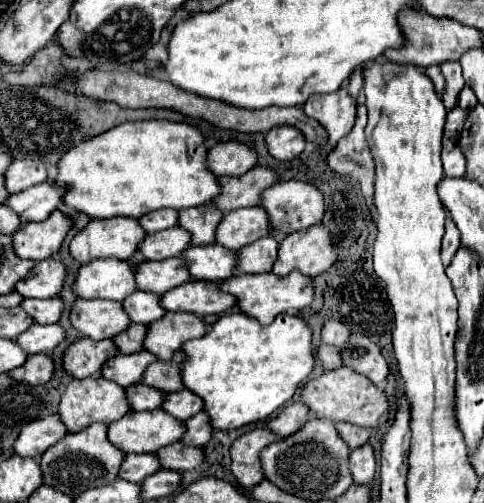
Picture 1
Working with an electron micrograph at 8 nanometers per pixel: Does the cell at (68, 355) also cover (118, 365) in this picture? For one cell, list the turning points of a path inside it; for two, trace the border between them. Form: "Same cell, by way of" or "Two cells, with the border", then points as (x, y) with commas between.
Two cells, with the border (99, 376), (103, 364), (105, 364), (105, 362), (109, 360), (109, 358), (116, 356), (118, 353)

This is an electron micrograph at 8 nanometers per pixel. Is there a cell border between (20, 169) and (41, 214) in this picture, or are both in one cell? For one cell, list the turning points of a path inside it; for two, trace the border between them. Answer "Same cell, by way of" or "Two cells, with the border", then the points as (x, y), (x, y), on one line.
Two cells, with the border (10, 194), (21, 192), (21, 190), (26, 190), (31, 186), (36, 186), (37, 184), (42, 184), (43, 182), (47, 181)

